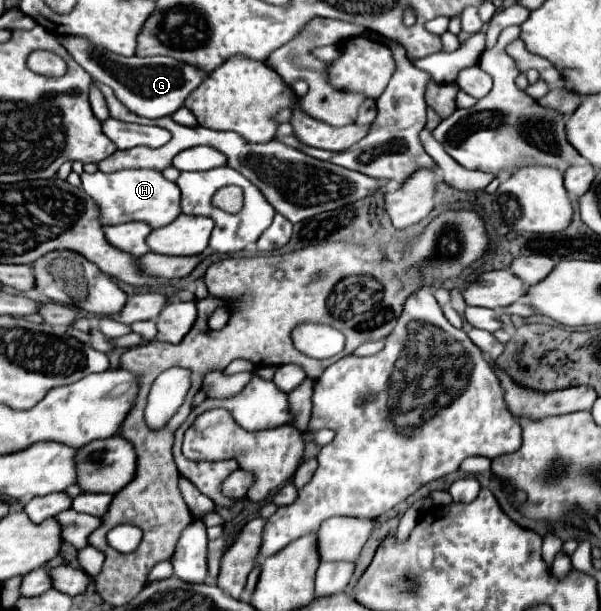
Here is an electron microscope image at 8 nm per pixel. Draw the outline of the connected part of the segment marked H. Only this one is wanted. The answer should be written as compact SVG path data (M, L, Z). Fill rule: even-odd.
M127 168L119 172L95 172L95 174L81 174L81 182L85 192L99 204L103 224L123 224L123 222L147 222L153 228L161 228L173 222L181 214L181 190L175 182L169 182L157 170L141 170L141 168Z

